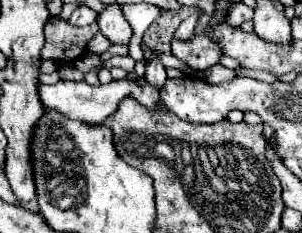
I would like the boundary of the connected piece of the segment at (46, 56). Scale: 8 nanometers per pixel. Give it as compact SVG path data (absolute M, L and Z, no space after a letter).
M51 16L45 24L45 46L41 50L41 60L55 60L61 64L73 62L85 48L87 42L97 34L99 26L93 22L89 26L71 26L63 18Z

